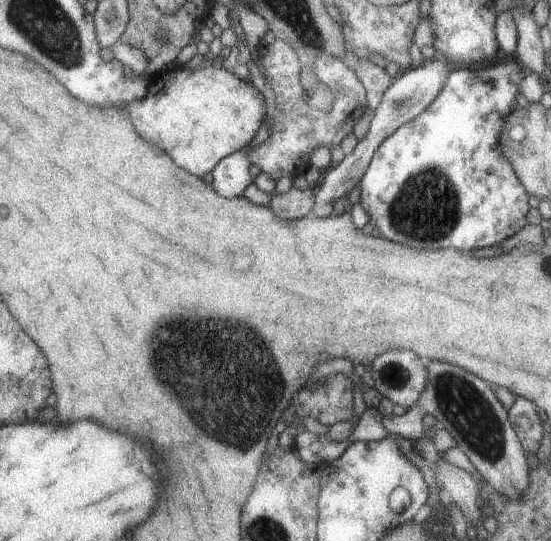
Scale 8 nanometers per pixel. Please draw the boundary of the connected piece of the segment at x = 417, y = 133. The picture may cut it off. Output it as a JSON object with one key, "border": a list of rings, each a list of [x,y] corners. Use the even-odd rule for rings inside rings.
{"border":[[[499,57],[497,63],[493,63],[491,67],[485,67],[485,69],[454,68],[447,75],[447,80],[439,94],[435,95],[435,99],[419,115],[415,115],[411,121],[397,127],[391,135],[381,141],[359,181],[359,205],[361,205],[365,214],[369,215],[368,219],[375,223],[380,236],[417,251],[454,248],[458,251],[472,252],[475,249],[498,245],[505,239],[515,235],[523,225],[526,225],[525,215],[530,208],[527,203],[528,194],[517,180],[517,177],[515,177],[515,173],[511,169],[511,163],[499,151],[501,125],[503,125],[505,117],[516,107],[515,95],[519,94],[519,82],[525,77],[525,74],[526,71],[517,61],[509,59],[509,57]]]}

